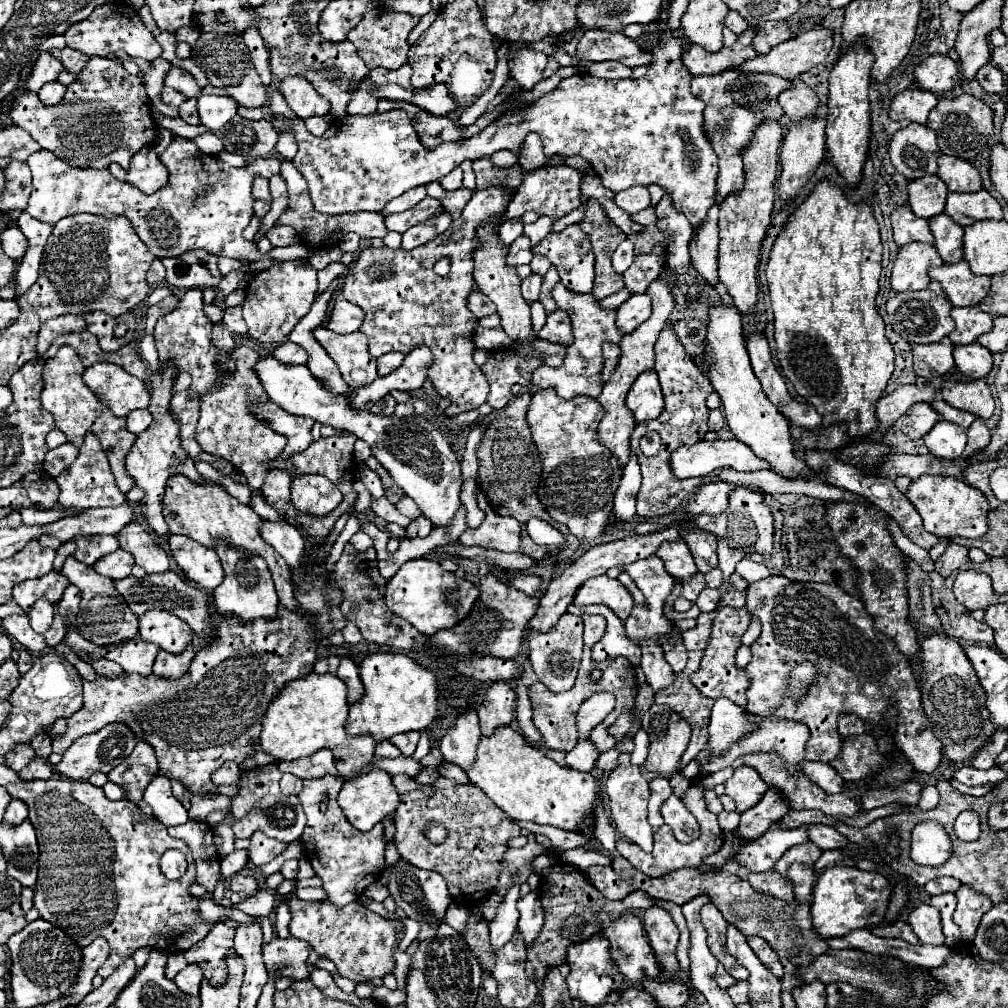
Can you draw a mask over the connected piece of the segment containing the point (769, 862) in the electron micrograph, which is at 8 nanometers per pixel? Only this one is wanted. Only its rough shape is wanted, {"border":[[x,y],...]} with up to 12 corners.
{"border":[[777,822],[741,844],[737,862],[765,872],[797,844],[807,826],[785,830]]}

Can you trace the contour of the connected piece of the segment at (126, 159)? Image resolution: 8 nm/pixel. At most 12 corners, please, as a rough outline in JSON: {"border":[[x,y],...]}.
{"border":[[90,58],[59,106],[9,116],[73,168],[127,168],[159,124],[143,80]]}

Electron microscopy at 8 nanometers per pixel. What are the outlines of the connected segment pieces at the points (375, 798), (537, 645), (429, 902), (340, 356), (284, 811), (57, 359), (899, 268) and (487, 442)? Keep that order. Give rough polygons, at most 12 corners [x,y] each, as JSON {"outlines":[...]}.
{"outlines":[[[387,772],[347,780],[339,806],[359,830],[371,830],[399,806]],[[565,612],[549,632],[529,630],[529,660],[551,692],[571,690],[583,620]],[[405,860],[389,876],[389,892],[419,938],[433,938],[451,904],[441,874]],[[323,326],[315,340],[335,360],[351,388],[377,378],[363,332],[335,334]],[[263,796],[235,838],[255,830],[291,844],[301,838],[305,814],[297,796]],[[61,346],[43,368],[41,404],[71,444],[95,432],[127,494],[123,458],[137,436],[81,378],[85,366]],[[931,244],[899,248],[891,288],[929,286],[927,268],[943,264]],[[515,396],[477,446],[481,492],[493,512],[539,518],[564,533],[563,560],[579,540],[539,502],[541,458]]]}

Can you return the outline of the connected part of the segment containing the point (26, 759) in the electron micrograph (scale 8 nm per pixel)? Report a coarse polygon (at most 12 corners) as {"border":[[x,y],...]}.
{"border":[[19,744],[5,755],[11,769],[24,768],[35,757],[28,744]]}

